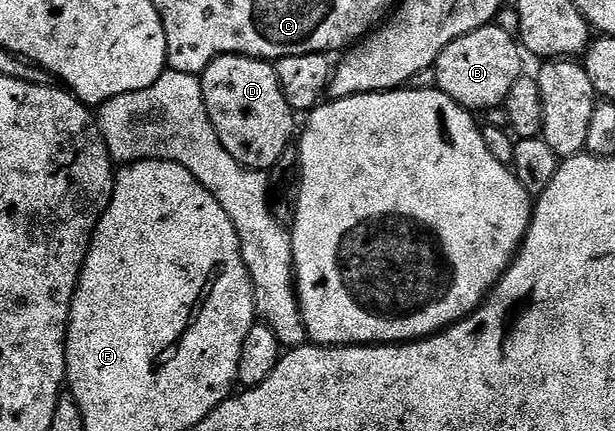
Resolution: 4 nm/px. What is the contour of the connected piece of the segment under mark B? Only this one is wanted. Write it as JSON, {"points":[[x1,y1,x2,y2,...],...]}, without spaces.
{"points":[[490,25,467,33,439,53,435,64,437,73,436,90,451,97,460,107,470,112,488,112,490,108,504,104,511,85,523,74,521,67,522,48,514,36,508,35,502,27]]}

